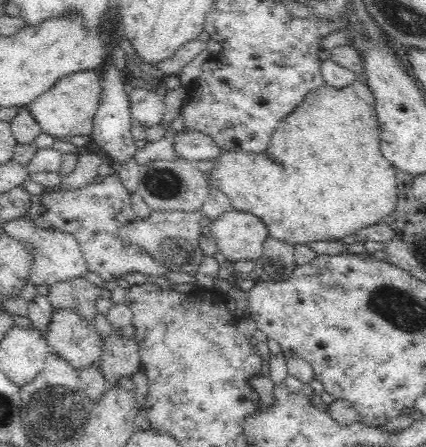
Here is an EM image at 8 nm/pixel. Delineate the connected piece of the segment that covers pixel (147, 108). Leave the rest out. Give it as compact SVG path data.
M126 85L125 91L130 102L132 117L136 121L147 128L160 124L166 113L164 96L157 95L157 91L128 85Z

